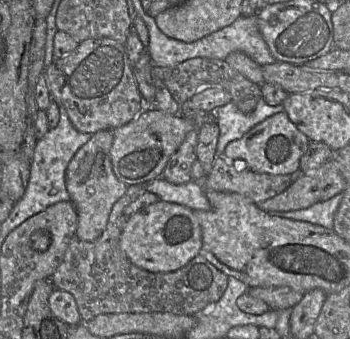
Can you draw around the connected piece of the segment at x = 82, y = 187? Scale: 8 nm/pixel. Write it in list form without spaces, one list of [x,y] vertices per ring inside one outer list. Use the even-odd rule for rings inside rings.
[[[113,130],[92,134],[89,141],[77,150],[66,169],[66,189],[78,217],[75,234],[83,241],[94,241],[102,234],[114,203],[126,193],[128,187],[117,179],[113,171],[110,157],[113,139]]]

